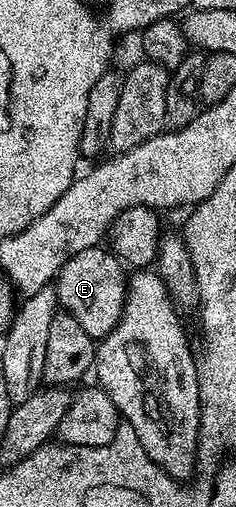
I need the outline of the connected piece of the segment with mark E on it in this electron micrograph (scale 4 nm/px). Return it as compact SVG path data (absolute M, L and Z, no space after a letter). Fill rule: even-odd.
M102 245L85 248L85 252L77 252L59 270L59 275L54 280L57 300L60 307L89 332L89 336L102 340L119 322L123 314L123 300L127 292L125 281L124 263L120 262L110 249Z

